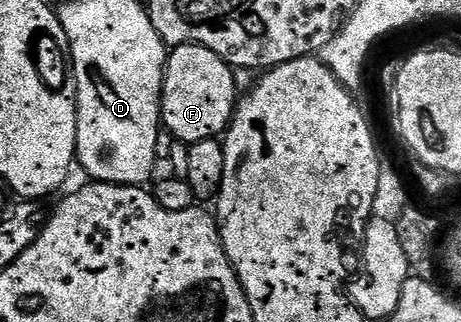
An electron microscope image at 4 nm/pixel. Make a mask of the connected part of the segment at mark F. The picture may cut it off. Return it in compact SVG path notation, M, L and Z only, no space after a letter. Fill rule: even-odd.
M178 44L165 61L165 81L161 87L163 128L174 141L186 145L220 137L228 129L239 103L234 69L207 46Z

